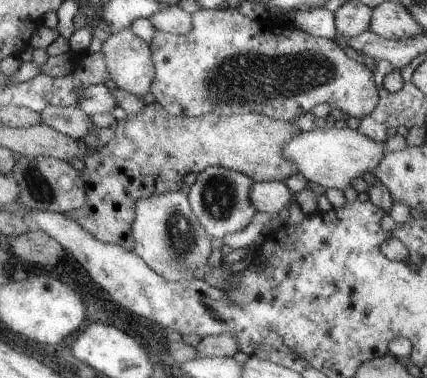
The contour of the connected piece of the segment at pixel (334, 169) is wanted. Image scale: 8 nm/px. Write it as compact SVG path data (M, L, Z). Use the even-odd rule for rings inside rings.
M327 127L325 130L317 129L304 131L291 138L283 146L283 156L299 169L298 172L305 175L308 181L318 183L324 188L334 187L344 191L351 186L350 183L356 177L362 177L365 173L372 173L384 159L386 152L386 140L376 141L359 129Z

